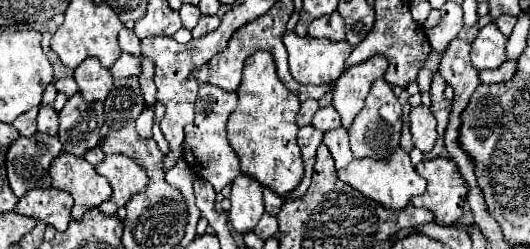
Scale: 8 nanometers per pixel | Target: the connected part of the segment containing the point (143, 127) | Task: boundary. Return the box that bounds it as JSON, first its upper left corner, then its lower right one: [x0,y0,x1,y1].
[137,105,155,137]

